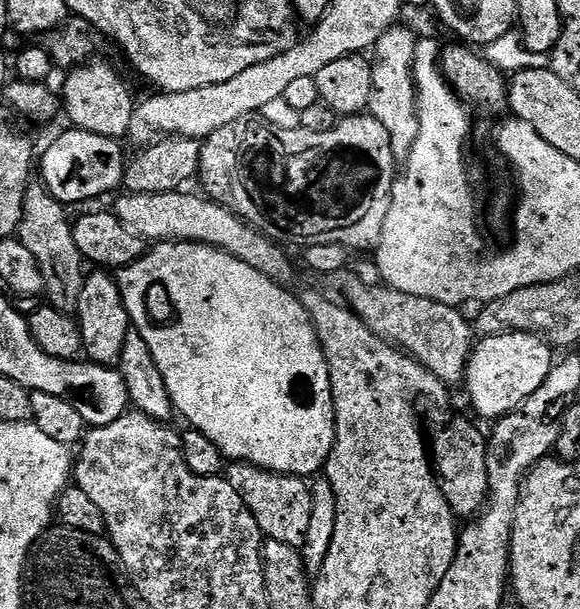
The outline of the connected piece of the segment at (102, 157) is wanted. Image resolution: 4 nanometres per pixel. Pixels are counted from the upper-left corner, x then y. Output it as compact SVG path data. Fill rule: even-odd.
M69 127L66 130L39 157L39 177L41 173L40 180L51 191L51 195L55 195L55 199L59 199L62 205L72 207L76 201L89 201L112 189L120 190L123 185L123 162L126 160L125 153L121 150L122 142L82 129Z

